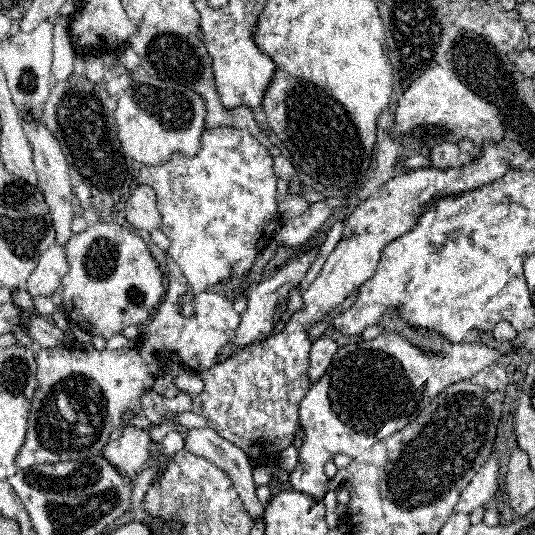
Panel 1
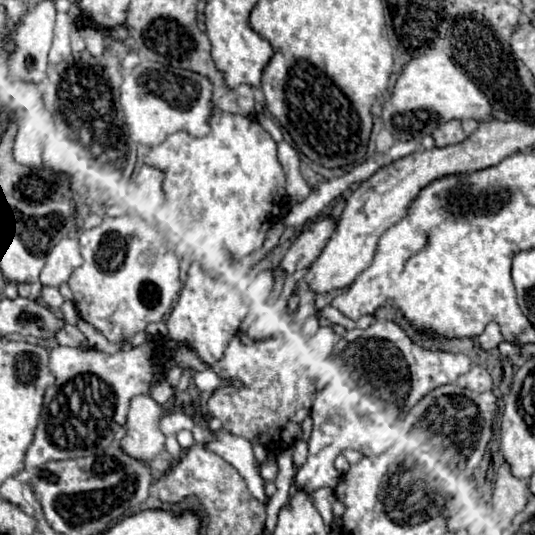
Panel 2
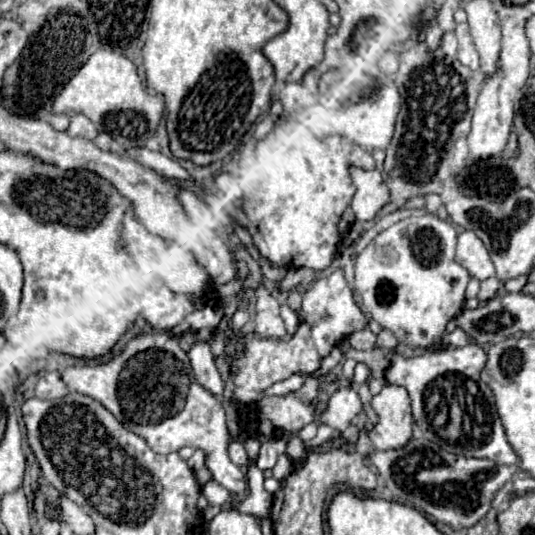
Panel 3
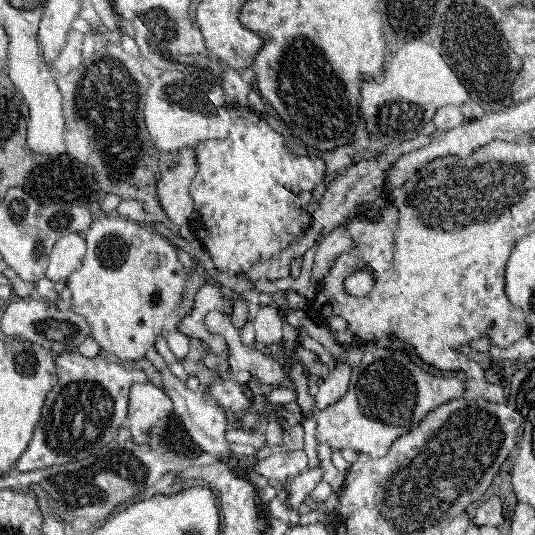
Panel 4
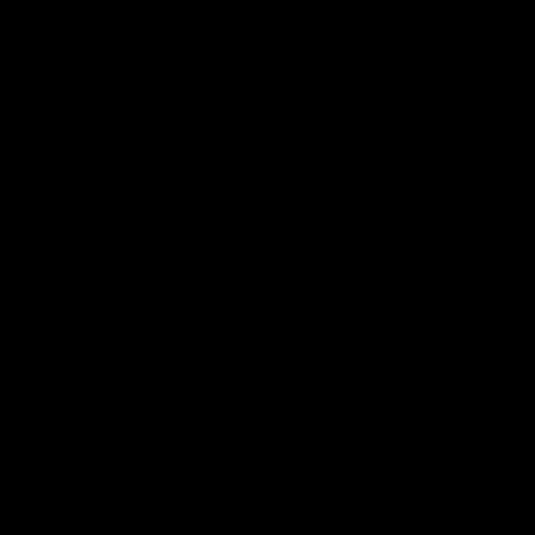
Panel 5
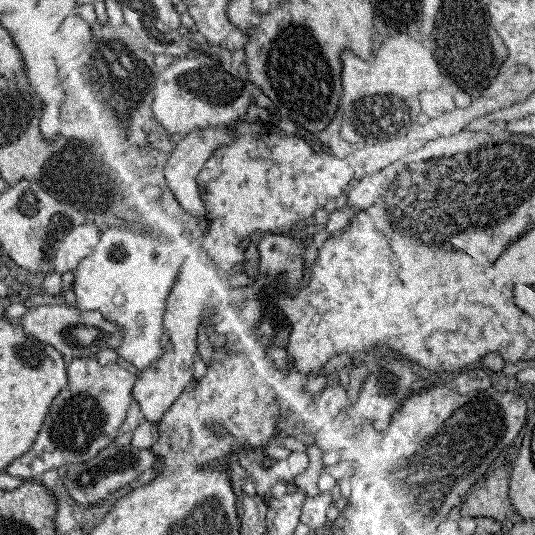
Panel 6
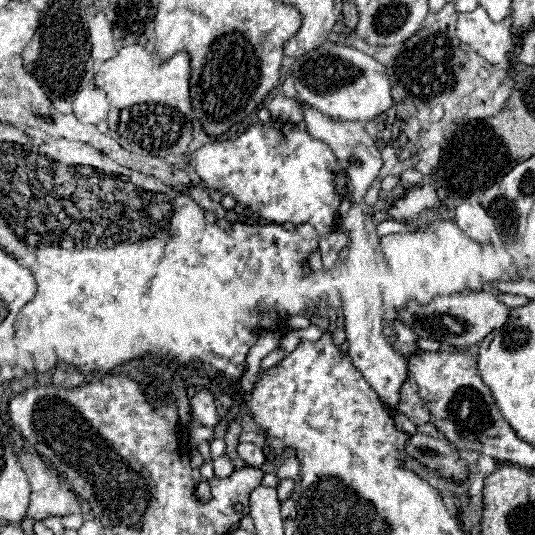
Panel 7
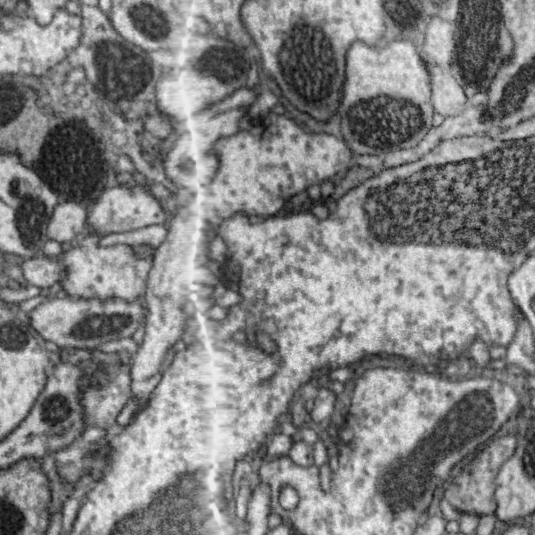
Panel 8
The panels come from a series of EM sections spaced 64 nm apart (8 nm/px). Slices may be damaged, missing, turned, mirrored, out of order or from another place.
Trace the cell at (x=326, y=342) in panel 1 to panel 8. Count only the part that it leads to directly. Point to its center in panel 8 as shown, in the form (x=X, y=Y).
(x=324, y=409)

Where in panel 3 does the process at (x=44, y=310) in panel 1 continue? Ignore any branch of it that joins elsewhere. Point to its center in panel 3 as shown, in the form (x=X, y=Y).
(x=488, y=289)

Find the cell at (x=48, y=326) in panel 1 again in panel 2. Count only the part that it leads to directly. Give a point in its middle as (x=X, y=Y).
(x=68, y=336)

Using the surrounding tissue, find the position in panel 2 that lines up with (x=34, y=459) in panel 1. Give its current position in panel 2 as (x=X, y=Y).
(x=46, y=457)

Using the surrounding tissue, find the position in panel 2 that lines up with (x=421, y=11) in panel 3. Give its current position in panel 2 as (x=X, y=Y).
(x=100, y=4)

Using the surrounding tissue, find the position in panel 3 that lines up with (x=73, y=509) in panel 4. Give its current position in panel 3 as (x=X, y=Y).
(x=466, y=503)

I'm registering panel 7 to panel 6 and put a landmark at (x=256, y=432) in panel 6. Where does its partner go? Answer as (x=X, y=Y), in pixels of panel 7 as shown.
(x=286, y=421)

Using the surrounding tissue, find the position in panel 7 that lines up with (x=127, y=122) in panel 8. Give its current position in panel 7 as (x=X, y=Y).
(x=414, y=114)

